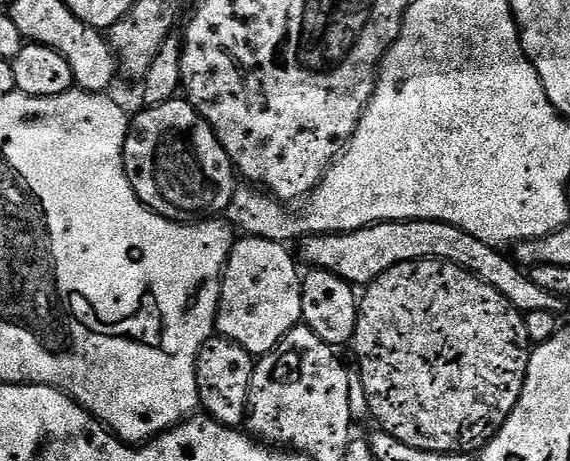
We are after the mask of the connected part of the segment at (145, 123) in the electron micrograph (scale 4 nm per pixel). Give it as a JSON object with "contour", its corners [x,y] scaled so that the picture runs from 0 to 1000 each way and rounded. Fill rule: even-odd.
{"contour":[[[326,215],[298,217],[251,241],[228,256],[216,321],[223,386],[251,443],[300,479],[323,484],[396,464],[416,408],[416,369],[367,265]]]}

